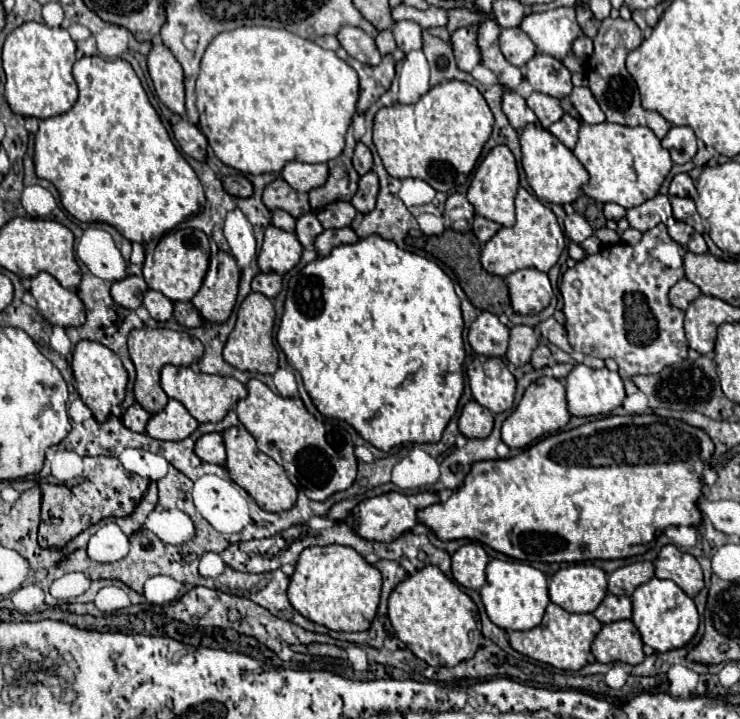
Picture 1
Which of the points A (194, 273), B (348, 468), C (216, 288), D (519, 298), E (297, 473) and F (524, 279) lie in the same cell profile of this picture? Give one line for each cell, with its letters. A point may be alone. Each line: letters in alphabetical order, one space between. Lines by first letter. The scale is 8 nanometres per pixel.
A
B E
C
D F

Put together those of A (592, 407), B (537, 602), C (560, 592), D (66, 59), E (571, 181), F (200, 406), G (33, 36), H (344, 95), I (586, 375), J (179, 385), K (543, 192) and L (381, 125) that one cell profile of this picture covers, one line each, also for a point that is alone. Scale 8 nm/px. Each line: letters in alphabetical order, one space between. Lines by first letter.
A I
B
C
D G
E K
F J
H
L

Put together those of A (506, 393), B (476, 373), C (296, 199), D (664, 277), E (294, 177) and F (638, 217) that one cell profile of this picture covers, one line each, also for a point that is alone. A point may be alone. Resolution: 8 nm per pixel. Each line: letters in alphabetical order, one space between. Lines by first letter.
A B
C
D
E
F

